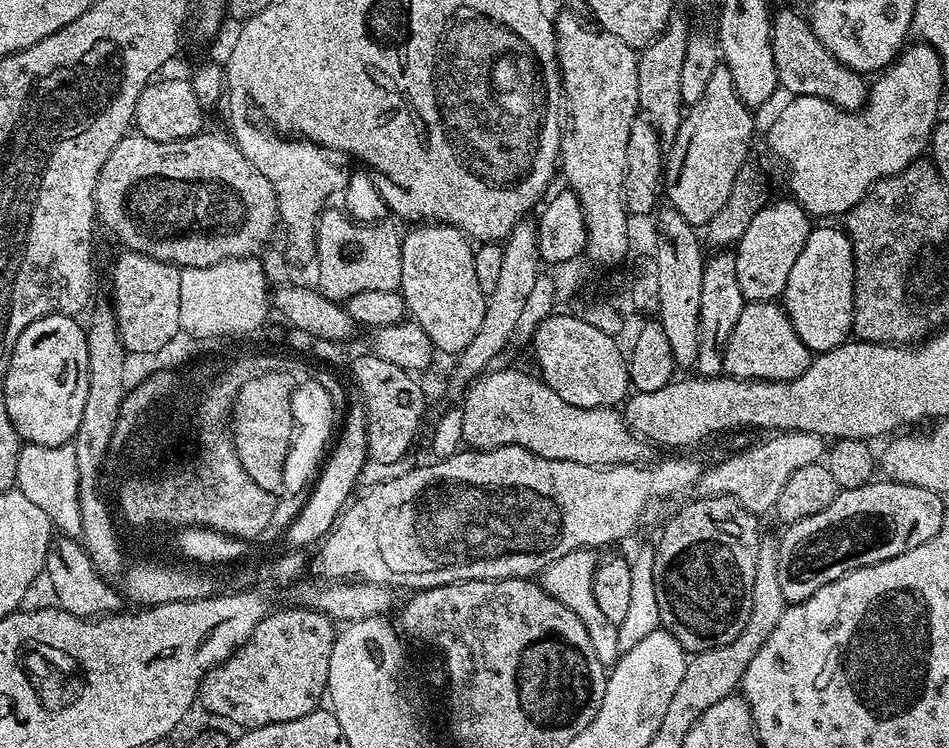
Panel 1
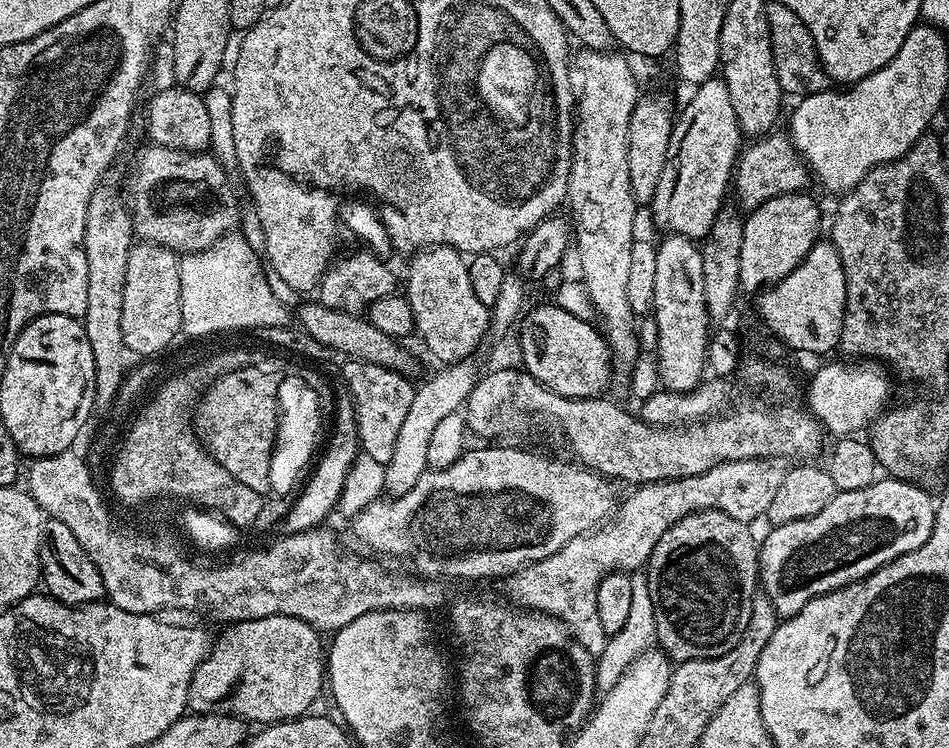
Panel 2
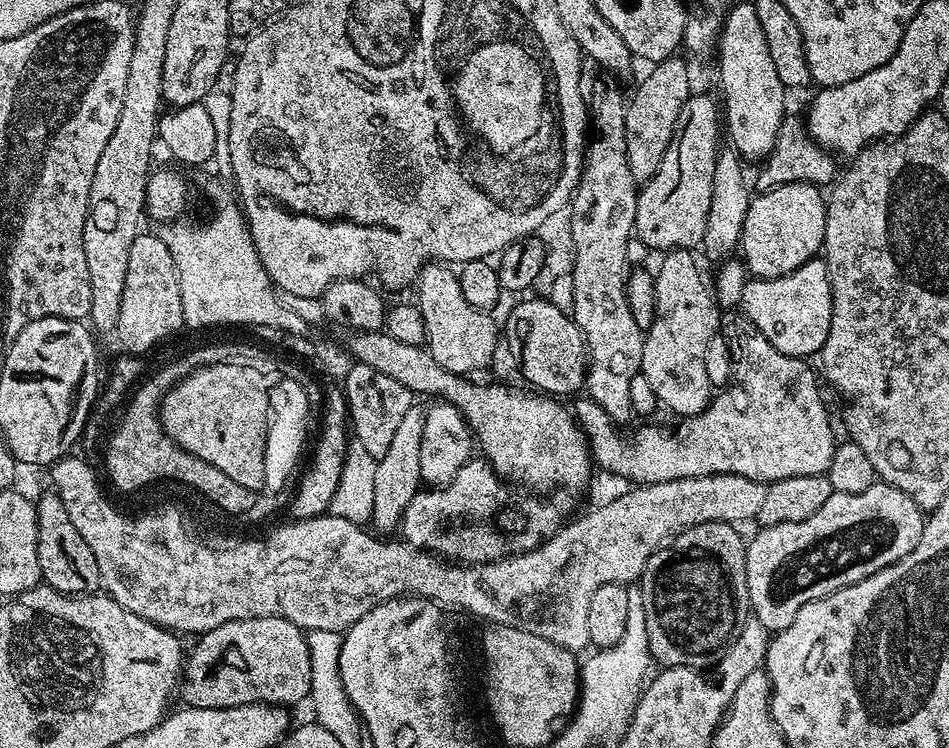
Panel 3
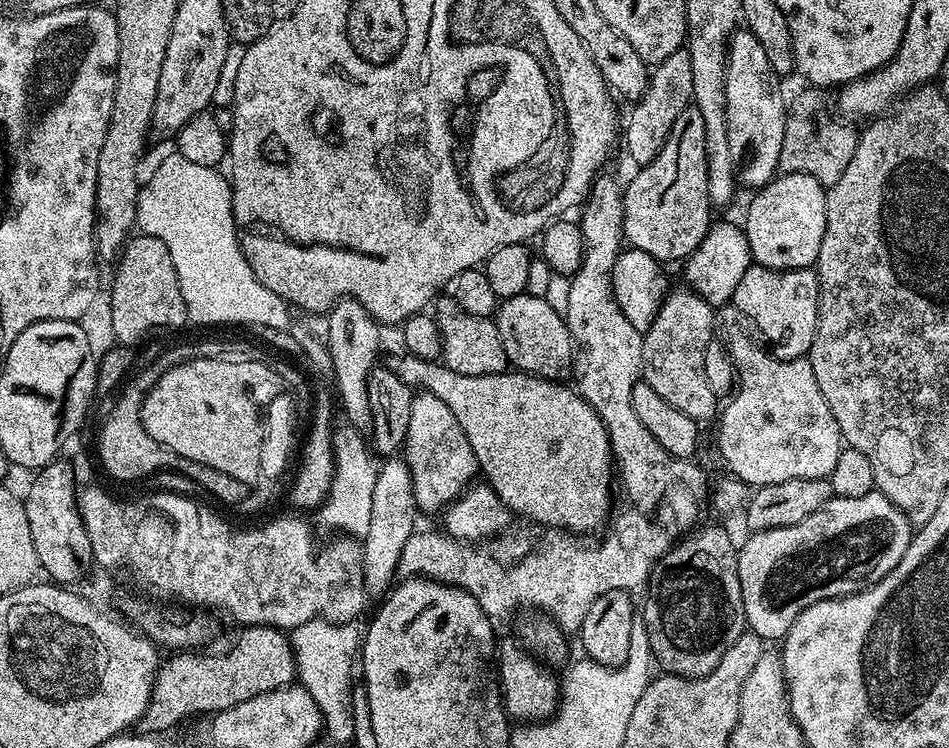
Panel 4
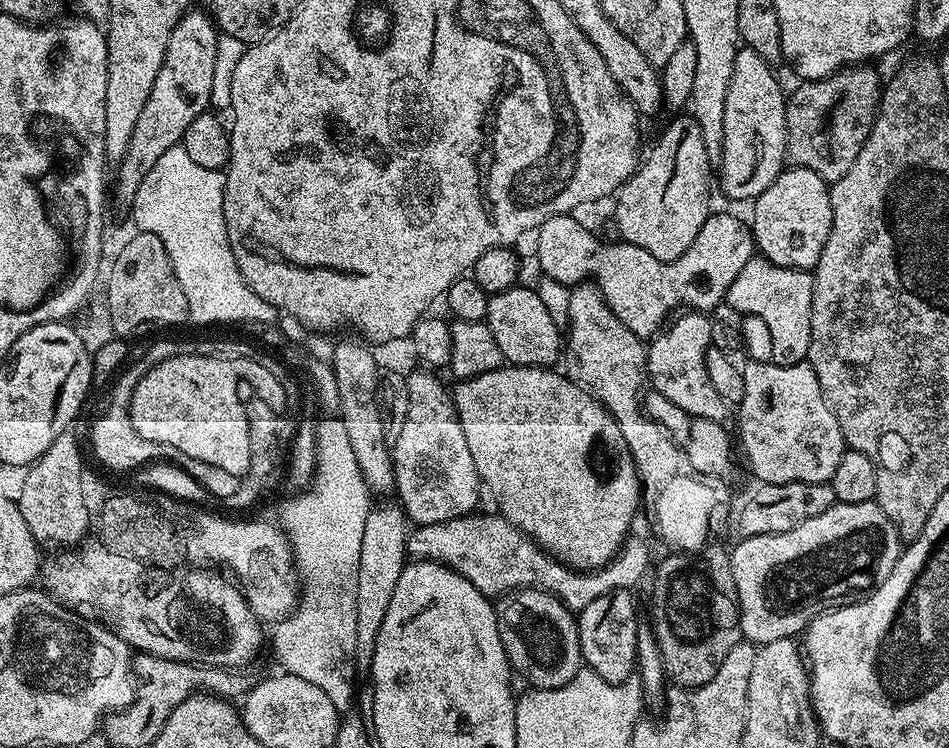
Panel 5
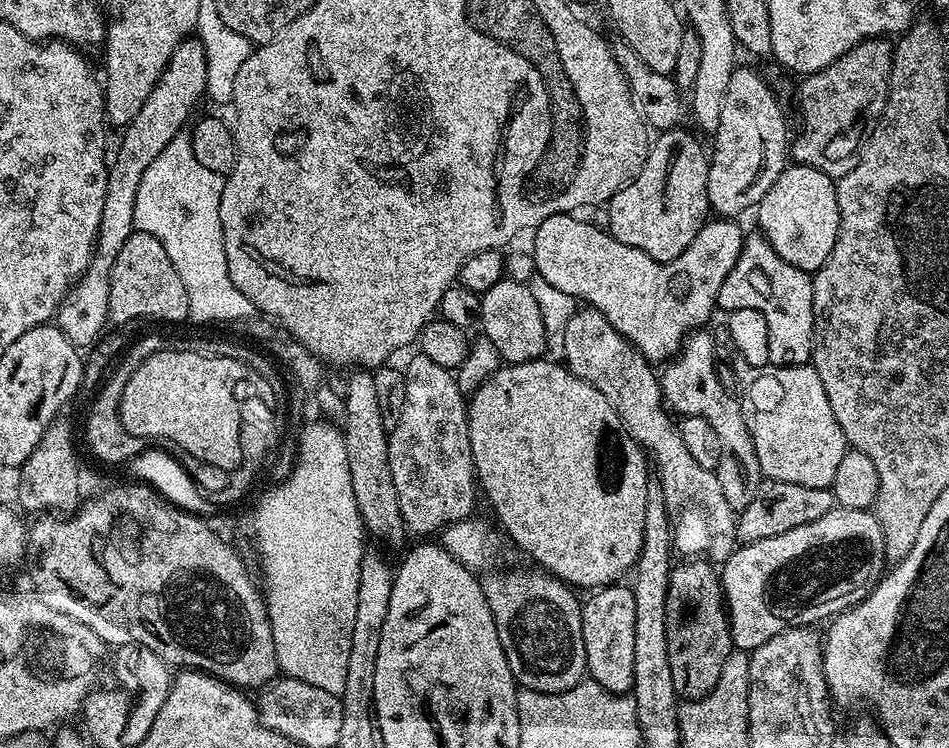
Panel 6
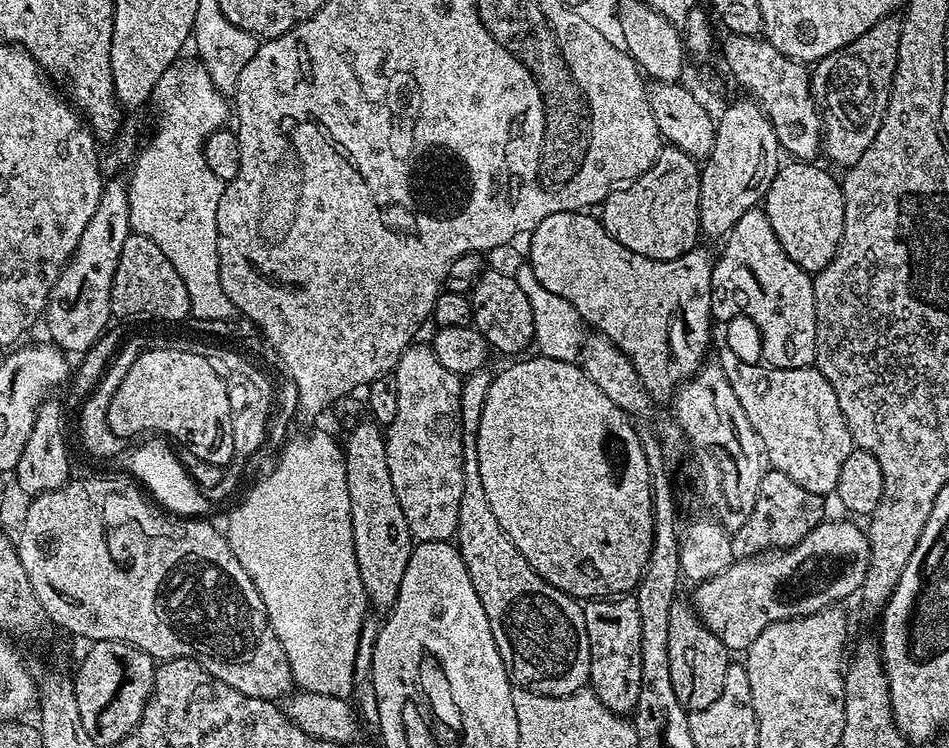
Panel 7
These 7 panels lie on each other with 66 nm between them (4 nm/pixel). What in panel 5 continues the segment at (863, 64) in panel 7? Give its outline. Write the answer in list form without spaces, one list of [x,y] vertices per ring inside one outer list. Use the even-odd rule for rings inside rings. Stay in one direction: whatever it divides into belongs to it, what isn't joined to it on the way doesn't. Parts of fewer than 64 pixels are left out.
[[[849,66],[821,80],[805,80],[787,97],[786,130],[789,165],[814,170],[829,182],[845,176],[858,158],[880,107],[882,79],[872,66]]]

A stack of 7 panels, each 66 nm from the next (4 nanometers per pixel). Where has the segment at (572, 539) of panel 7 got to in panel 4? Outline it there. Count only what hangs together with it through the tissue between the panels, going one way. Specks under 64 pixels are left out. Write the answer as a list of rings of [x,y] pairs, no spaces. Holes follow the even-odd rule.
[[[411,354],[403,355],[392,356],[389,360],[386,360],[388,369],[398,378],[402,378],[402,382],[406,382],[414,390],[434,394],[434,398],[442,398],[442,402],[446,402],[446,406],[450,406],[451,412],[454,413],[454,418],[458,418],[458,426],[462,426],[462,434],[466,434],[466,442],[470,442],[470,450],[474,450],[474,458],[476,459],[479,475],[491,486],[494,494],[498,494],[498,498],[508,507],[509,512],[517,517],[525,516],[526,519],[540,524],[536,526],[562,528],[565,532],[573,534],[588,534],[584,532],[592,532],[595,528],[600,527],[600,529],[603,529],[609,523],[610,513],[613,511],[612,480],[614,484],[614,457],[612,443],[602,418],[581,398],[575,387],[568,385],[567,388],[567,383],[559,380],[547,380],[541,376],[532,376],[528,372],[519,370],[509,370],[498,374],[482,374],[481,376],[454,374],[454,370],[450,370],[443,362],[423,360]]]

